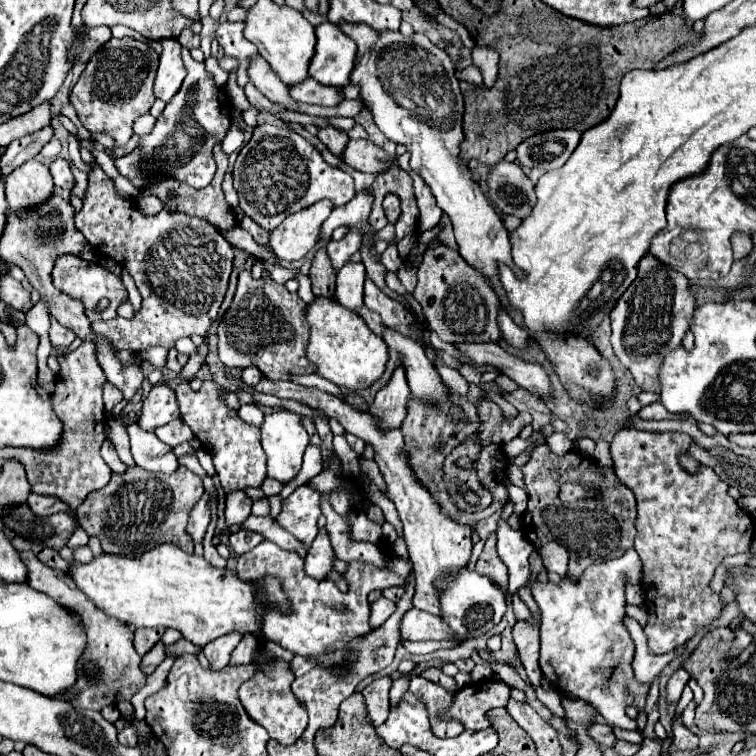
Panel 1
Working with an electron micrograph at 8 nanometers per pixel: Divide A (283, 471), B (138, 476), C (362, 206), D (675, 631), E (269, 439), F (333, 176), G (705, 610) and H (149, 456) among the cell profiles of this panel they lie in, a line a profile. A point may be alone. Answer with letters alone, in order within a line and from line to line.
A E
B
C
D G
F
H

